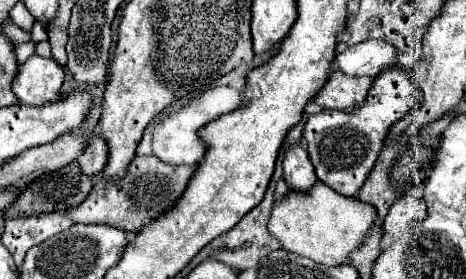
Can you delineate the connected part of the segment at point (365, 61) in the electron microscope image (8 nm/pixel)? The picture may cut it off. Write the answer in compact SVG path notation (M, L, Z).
M365 40L335 56L331 70L341 70L351 76L379 76L385 68L399 68L397 48L381 40Z

